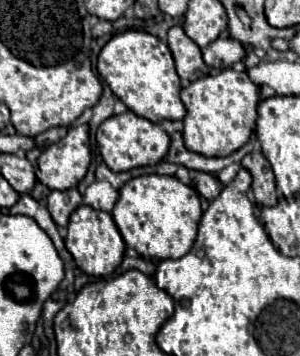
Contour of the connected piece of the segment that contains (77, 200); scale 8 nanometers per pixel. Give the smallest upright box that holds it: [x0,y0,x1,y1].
[47,187,83,227]

